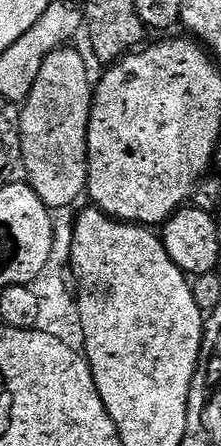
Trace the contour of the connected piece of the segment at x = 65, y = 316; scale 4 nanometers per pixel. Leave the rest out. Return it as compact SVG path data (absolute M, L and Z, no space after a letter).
M62 206L51 210L53 220L53 248L49 252L49 260L45 268L31 281L31 291L41 307L37 315L36 330L54 336L68 348L80 352L85 351L85 324L81 324L79 296L75 285L75 272L71 269L71 249L73 248L73 228L75 227L75 206Z

